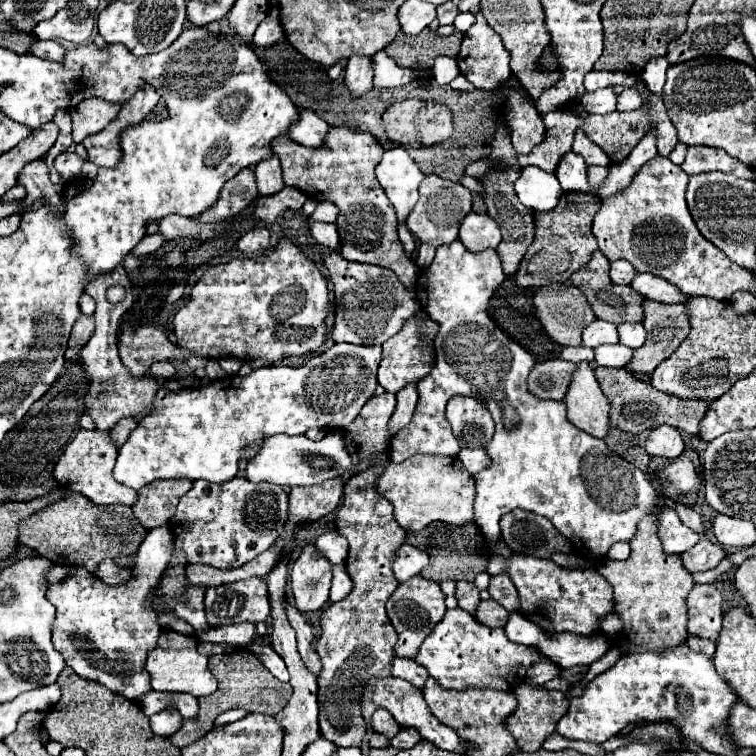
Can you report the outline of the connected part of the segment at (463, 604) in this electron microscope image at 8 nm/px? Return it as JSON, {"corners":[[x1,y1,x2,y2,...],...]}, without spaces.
{"corners":[[457,582,457,590,455,590,455,598,459,602,459,608,463,608,465,612,473,614,477,610,477,604,481,602,479,598,479,590,471,584,471,582]]}

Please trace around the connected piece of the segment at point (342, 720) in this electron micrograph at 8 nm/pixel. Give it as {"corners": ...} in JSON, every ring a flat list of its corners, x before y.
{"corners":[[383,452,383,462,375,468,367,468,353,476,349,484,345,484,345,494,343,494,343,504,337,512,337,530,349,540,349,558,347,558,347,572,353,580,353,592,337,602,331,604,327,610,321,612,321,638,315,644,317,654,321,656,323,670,319,674,319,726,321,726,321,736,335,746,359,746,363,736,365,736,365,720,361,716,361,696,365,690,365,684,369,678,373,678,377,672,385,668,393,660,393,646,397,642,397,632,391,626,387,614,385,614,385,602,397,588,397,580,393,576,391,564,395,560,395,550,405,542,407,532,397,526,393,518,393,506,385,502,385,498,375,490,375,480,381,476,385,466,389,464,389,452]]}

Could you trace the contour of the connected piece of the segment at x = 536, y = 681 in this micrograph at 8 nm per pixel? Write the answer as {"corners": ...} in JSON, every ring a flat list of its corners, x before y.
{"corners":[[543,658,543,662,535,662,535,666,529,668,529,674,525,676,525,682,531,684,531,686,541,686,541,684,557,678,559,672,561,672,559,666,555,666,547,658]]}

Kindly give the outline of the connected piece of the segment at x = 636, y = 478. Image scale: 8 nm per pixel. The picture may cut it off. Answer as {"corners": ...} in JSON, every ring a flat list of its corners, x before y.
{"corners":[[459,240,451,244,443,244,437,248,435,260,429,268,421,270,417,280,417,298,423,310,429,314,433,322,439,324,439,332,435,336,435,364,433,370,421,378,419,386,419,402,413,414,413,420,407,428,399,430,391,438,391,460,403,462,413,454,441,454,458,456,461,446,453,436,451,426,445,417,446,405,449,398,463,394,483,396,483,404,489,408,495,420,495,434,489,444,485,444,485,452,491,458,491,464,475,476,477,482,477,498,475,498,475,522,482,530,487,541,498,542,501,538,499,521,507,510,531,510,541,514,553,522,553,526,569,538,577,552,593,552,595,558,607,556,607,550,615,542,629,542,637,530,639,518,645,514,655,514,659,518,659,538,667,554,683,554,691,546,699,542,699,534,681,524,677,512,671,506,659,508,657,506,657,490,651,486,647,476,627,462,625,458,613,454,607,444,599,438,585,434,583,430,575,428,565,416,565,404,557,400,541,400,533,396,527,388,527,376,535,366,533,356,523,350,517,342,507,338,503,330,491,320,487,306,495,290,505,280,501,260,495,250,485,250,479,254,469,252]]}

